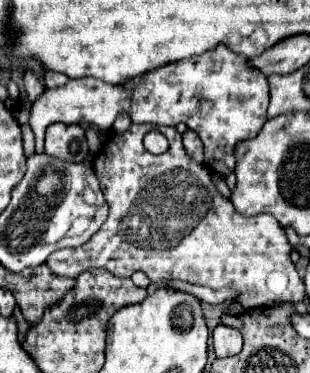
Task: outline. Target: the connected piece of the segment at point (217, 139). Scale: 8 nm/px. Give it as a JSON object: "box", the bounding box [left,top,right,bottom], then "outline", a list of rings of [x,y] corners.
{"box":[30,44,268,176],"outline":[[[218,44],[216,48],[212,48],[200,56],[184,58],[178,62],[168,62],[156,70],[142,74],[140,78],[134,78],[134,80],[118,84],[118,86],[112,86],[98,78],[78,78],[78,80],[68,80],[62,88],[54,88],[54,90],[48,88],[32,104],[30,126],[36,134],[36,152],[42,152],[42,150],[38,150],[38,144],[44,142],[44,132],[54,122],[64,122],[64,124],[86,122],[86,124],[94,124],[102,130],[110,130],[114,120],[120,114],[128,114],[130,120],[136,124],[152,122],[152,124],[162,124],[162,126],[176,126],[178,122],[184,122],[190,130],[194,130],[200,136],[200,140],[204,144],[204,164],[218,176],[228,176],[234,170],[234,162],[236,162],[234,146],[240,140],[252,138],[260,132],[260,128],[268,120],[266,108],[268,108],[268,80],[266,80],[266,76],[260,70],[252,70],[246,56],[234,54],[228,46]]]}

